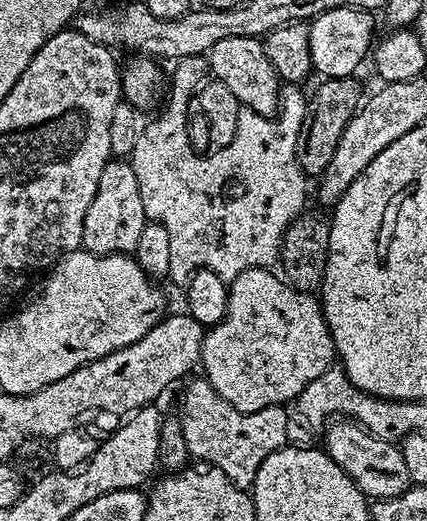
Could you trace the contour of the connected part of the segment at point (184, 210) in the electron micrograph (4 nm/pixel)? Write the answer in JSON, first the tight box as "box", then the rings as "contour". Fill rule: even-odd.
{"box":[128,84,308,283],"contour":[[[286,84],[280,90],[281,106],[277,114],[267,116],[257,114],[248,109],[243,109],[240,114],[240,121],[236,124],[236,136],[227,146],[215,149],[214,154],[199,154],[199,151],[192,145],[189,150],[186,147],[192,142],[182,142],[182,138],[192,138],[191,131],[182,134],[182,126],[162,126],[156,117],[143,129],[136,140],[136,148],[128,156],[132,172],[136,172],[136,184],[140,184],[140,200],[144,200],[144,212],[151,222],[161,222],[164,228],[168,228],[168,240],[172,243],[172,264],[168,275],[169,281],[185,283],[190,275],[196,270],[211,270],[216,276],[223,280],[229,280],[240,276],[240,272],[251,270],[257,266],[270,268],[279,261],[282,249],[282,238],[286,235],[286,229],[290,223],[307,209],[306,206],[306,182],[308,175],[302,171],[296,160],[296,144],[300,136],[300,128],[306,111],[307,95],[301,94],[299,87],[294,84]]]}

